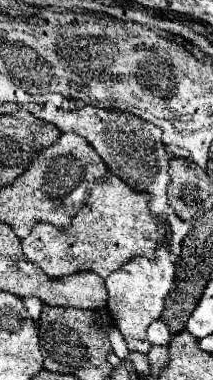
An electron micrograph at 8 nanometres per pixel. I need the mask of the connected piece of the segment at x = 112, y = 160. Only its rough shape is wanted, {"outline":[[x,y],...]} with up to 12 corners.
{"outline":[[47,103],[41,119],[85,137],[109,171],[167,221],[161,129],[127,113]]}

